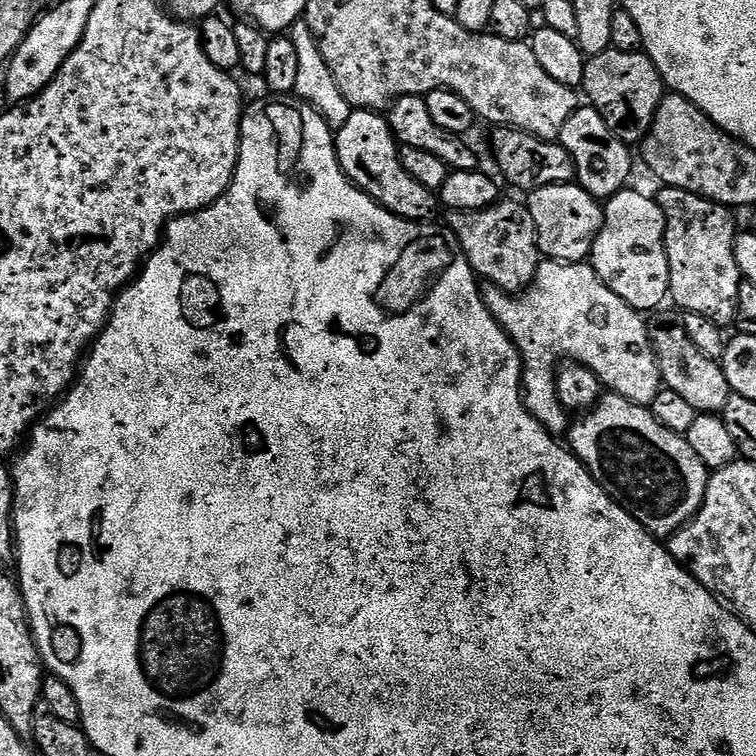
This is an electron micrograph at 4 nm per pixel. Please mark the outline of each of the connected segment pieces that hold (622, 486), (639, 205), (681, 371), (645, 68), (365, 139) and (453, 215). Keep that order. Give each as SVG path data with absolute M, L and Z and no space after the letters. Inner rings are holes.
M615 394L601 395L599 402L577 420L580 421L577 424L575 421L566 432L572 455L582 461L584 469L600 483L604 493L622 505L651 536L671 538L695 516L708 489L710 470L702 458L690 450L690 442L685 437L663 428L645 405Z
M625 190L603 205L604 225L592 247L590 263L600 281L641 314L669 299L670 262L664 245L664 215L651 195Z
M653 319L648 326L648 337L656 355L663 387L675 390L685 402L694 406L697 414L723 413L726 402L734 395L731 386L726 382L724 369L717 361L706 358L706 354L702 354L698 346L690 342L683 323Z
M611 47L602 54L587 57L582 92L588 95L587 103L602 114L606 126L623 144L640 146L654 122L658 106L664 101L666 85L652 59L643 51L623 52Z
M354 110L350 118L346 118L346 126L335 133L334 139L340 169L370 199L404 220L428 222L433 219L431 216L438 209L437 193L426 190L426 186L414 182L414 178L410 178L410 174L402 170L401 145L396 143L392 127L379 111Z
M501 199L488 208L483 208L477 212L448 212L448 228L456 235L455 243L460 243L459 251L462 253L469 266L481 281L489 285L500 288L509 294L519 294L528 287L535 279L536 268L542 259L540 249L536 246L536 231L534 222L530 218L527 207L516 200Z

